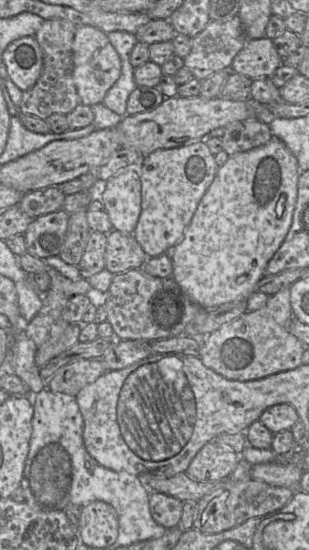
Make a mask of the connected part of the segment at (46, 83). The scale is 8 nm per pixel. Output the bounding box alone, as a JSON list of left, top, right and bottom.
[20,19,81,119]

